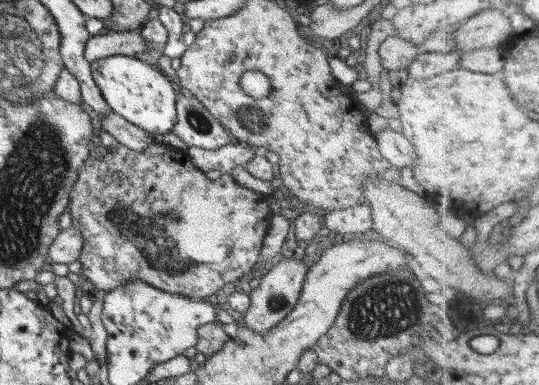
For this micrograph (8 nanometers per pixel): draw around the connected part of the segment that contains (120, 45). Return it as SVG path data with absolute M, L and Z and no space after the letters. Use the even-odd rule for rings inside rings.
M136 31L102 32L90 36L85 42L83 57L86 62L94 62L99 58L132 55L135 52L148 50L148 44Z

